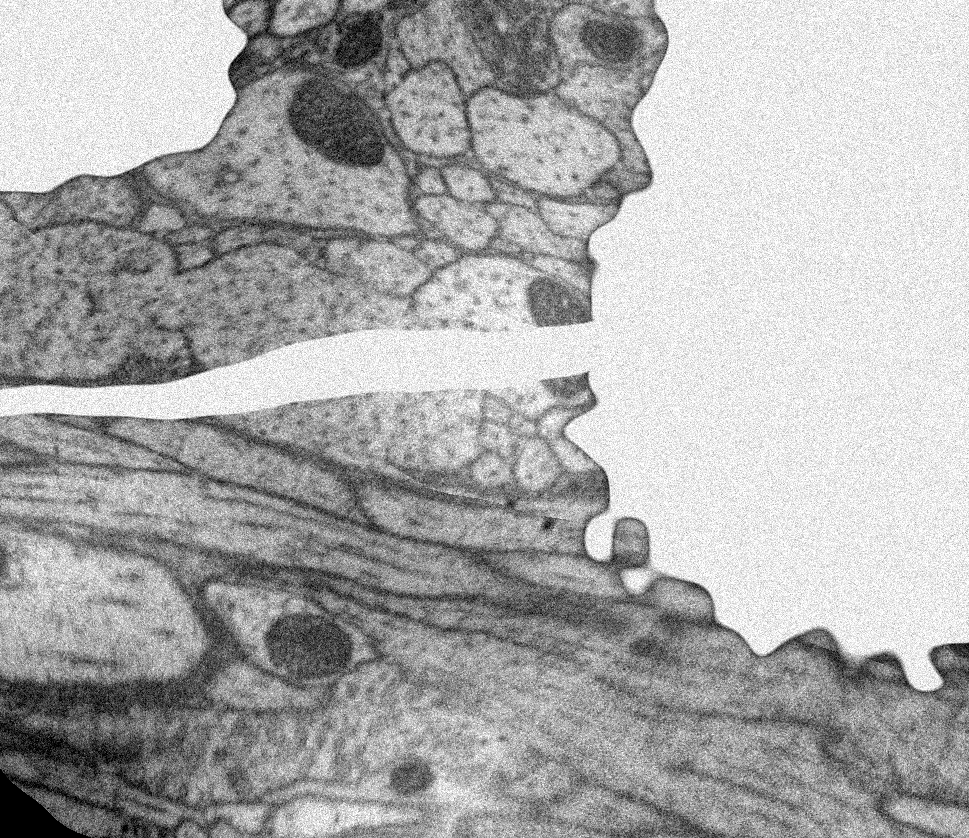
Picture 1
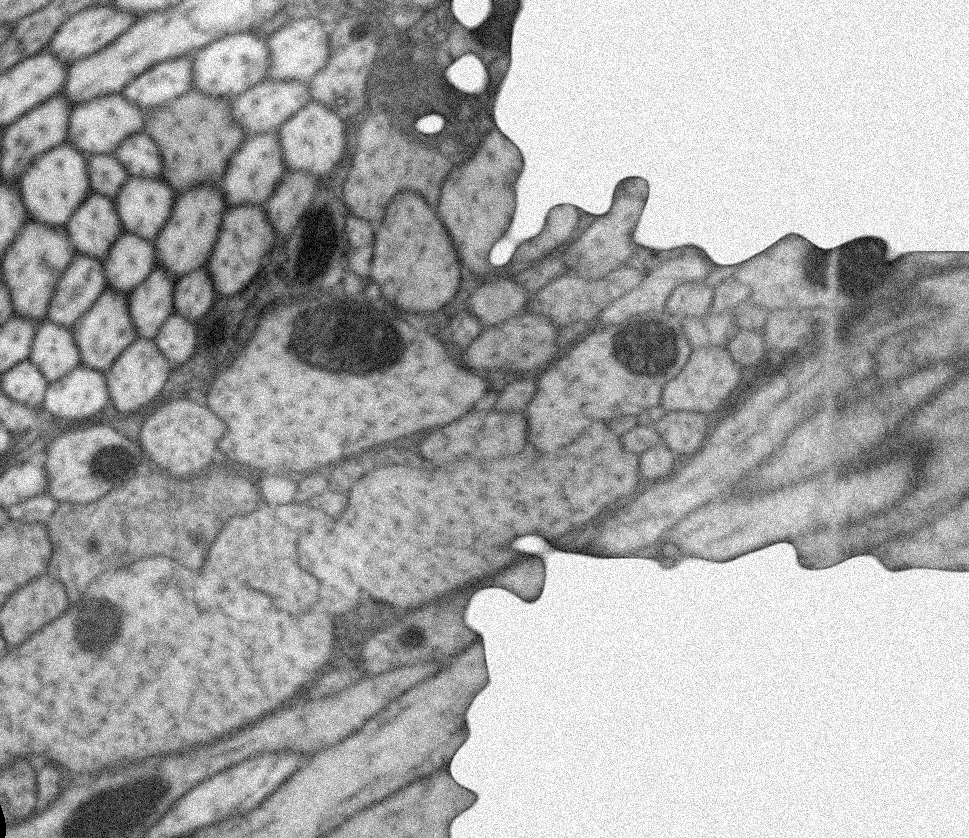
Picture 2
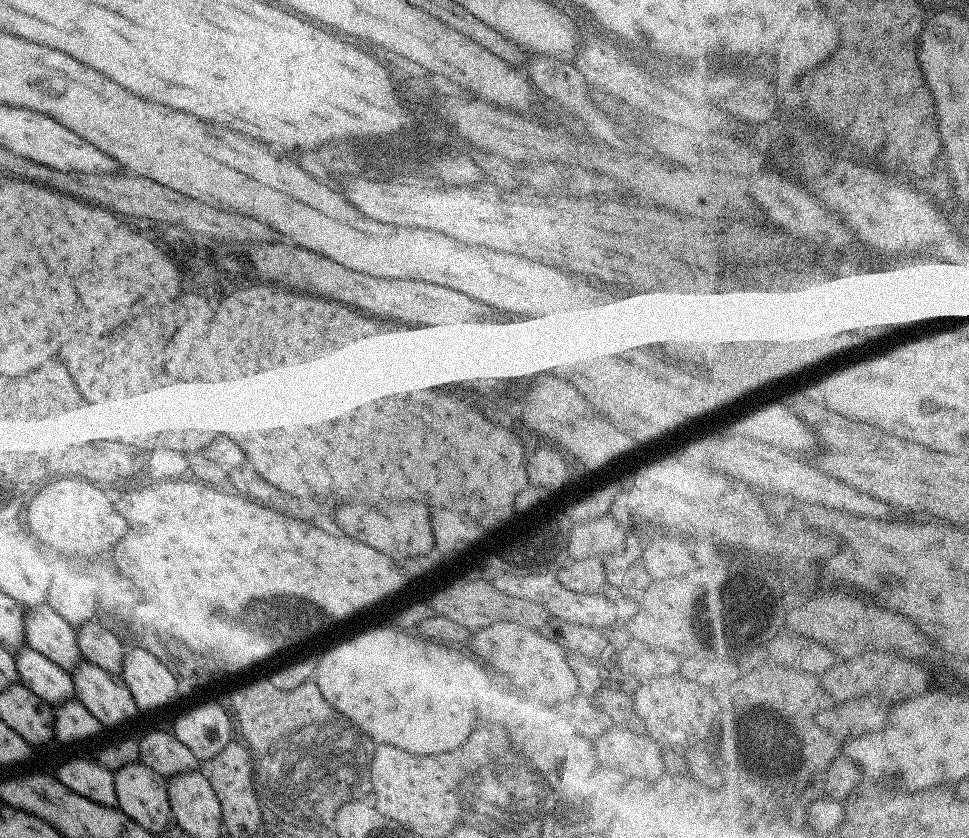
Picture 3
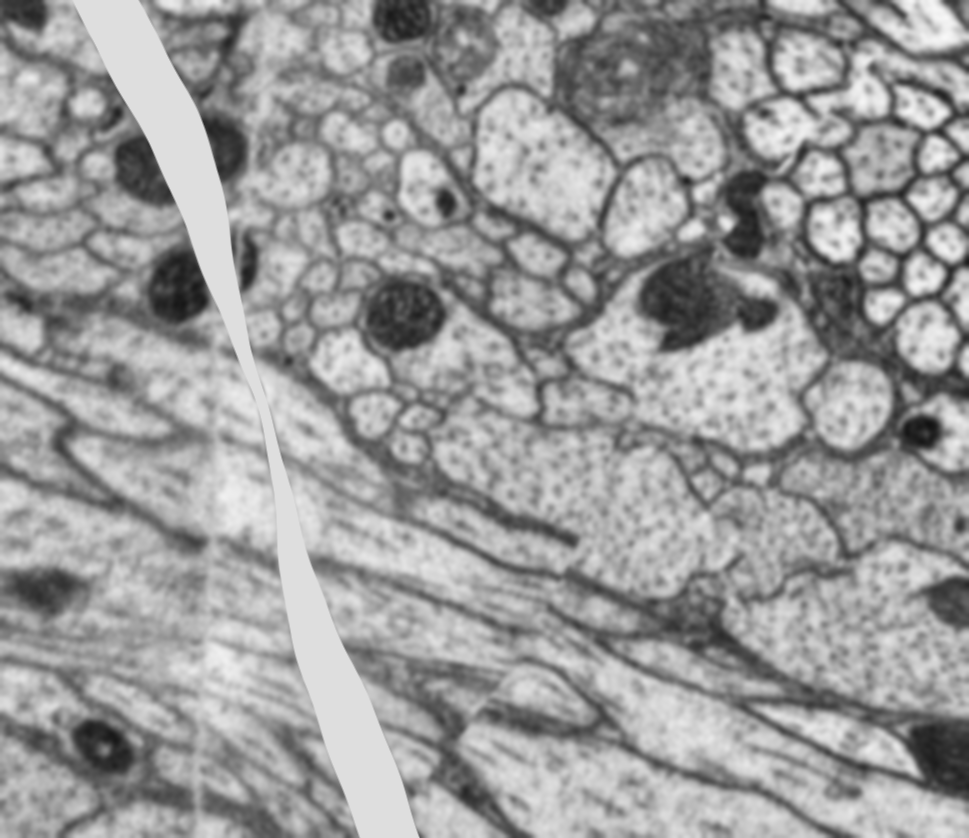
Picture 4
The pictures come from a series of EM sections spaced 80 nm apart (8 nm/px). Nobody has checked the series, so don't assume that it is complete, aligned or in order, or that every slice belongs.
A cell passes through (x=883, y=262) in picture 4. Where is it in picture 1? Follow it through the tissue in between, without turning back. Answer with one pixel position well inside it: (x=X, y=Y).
(x=244, y=22)

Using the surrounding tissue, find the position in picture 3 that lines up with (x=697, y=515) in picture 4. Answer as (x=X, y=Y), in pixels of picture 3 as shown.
(x=222, y=376)

